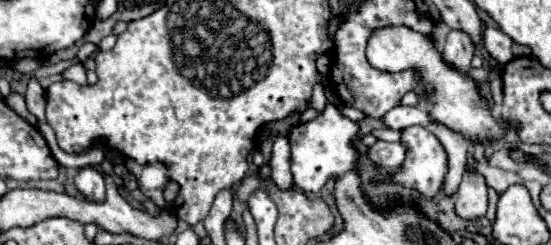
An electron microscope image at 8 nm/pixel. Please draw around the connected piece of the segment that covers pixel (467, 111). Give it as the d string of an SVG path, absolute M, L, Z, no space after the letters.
M410 28L374 30L374 34L368 40L366 56L368 56L368 62L382 72L400 72L406 68L414 68L420 74L422 84L428 88L426 98L432 104L430 116L434 120L446 124L448 128L462 132L466 138L470 138L474 142L480 142L480 140L488 142L490 138L502 136L504 128L490 114L488 102L478 94L476 82L470 76L462 76L460 72L448 68L440 56L436 44L430 42L428 38L424 38L422 34L418 34Z

